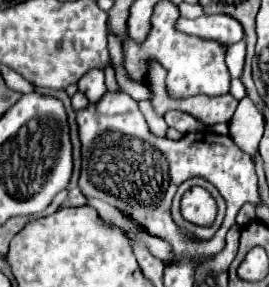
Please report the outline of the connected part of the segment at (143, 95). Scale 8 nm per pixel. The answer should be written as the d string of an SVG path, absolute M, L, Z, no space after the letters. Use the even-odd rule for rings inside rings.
M116 72L116 78L118 78L118 84L122 86L122 90L124 90L126 94L130 94L136 102L140 102L140 100L150 100L150 98L152 98L152 92L150 92L150 88L146 88L146 84L128 82L128 80L124 78L124 72Z

